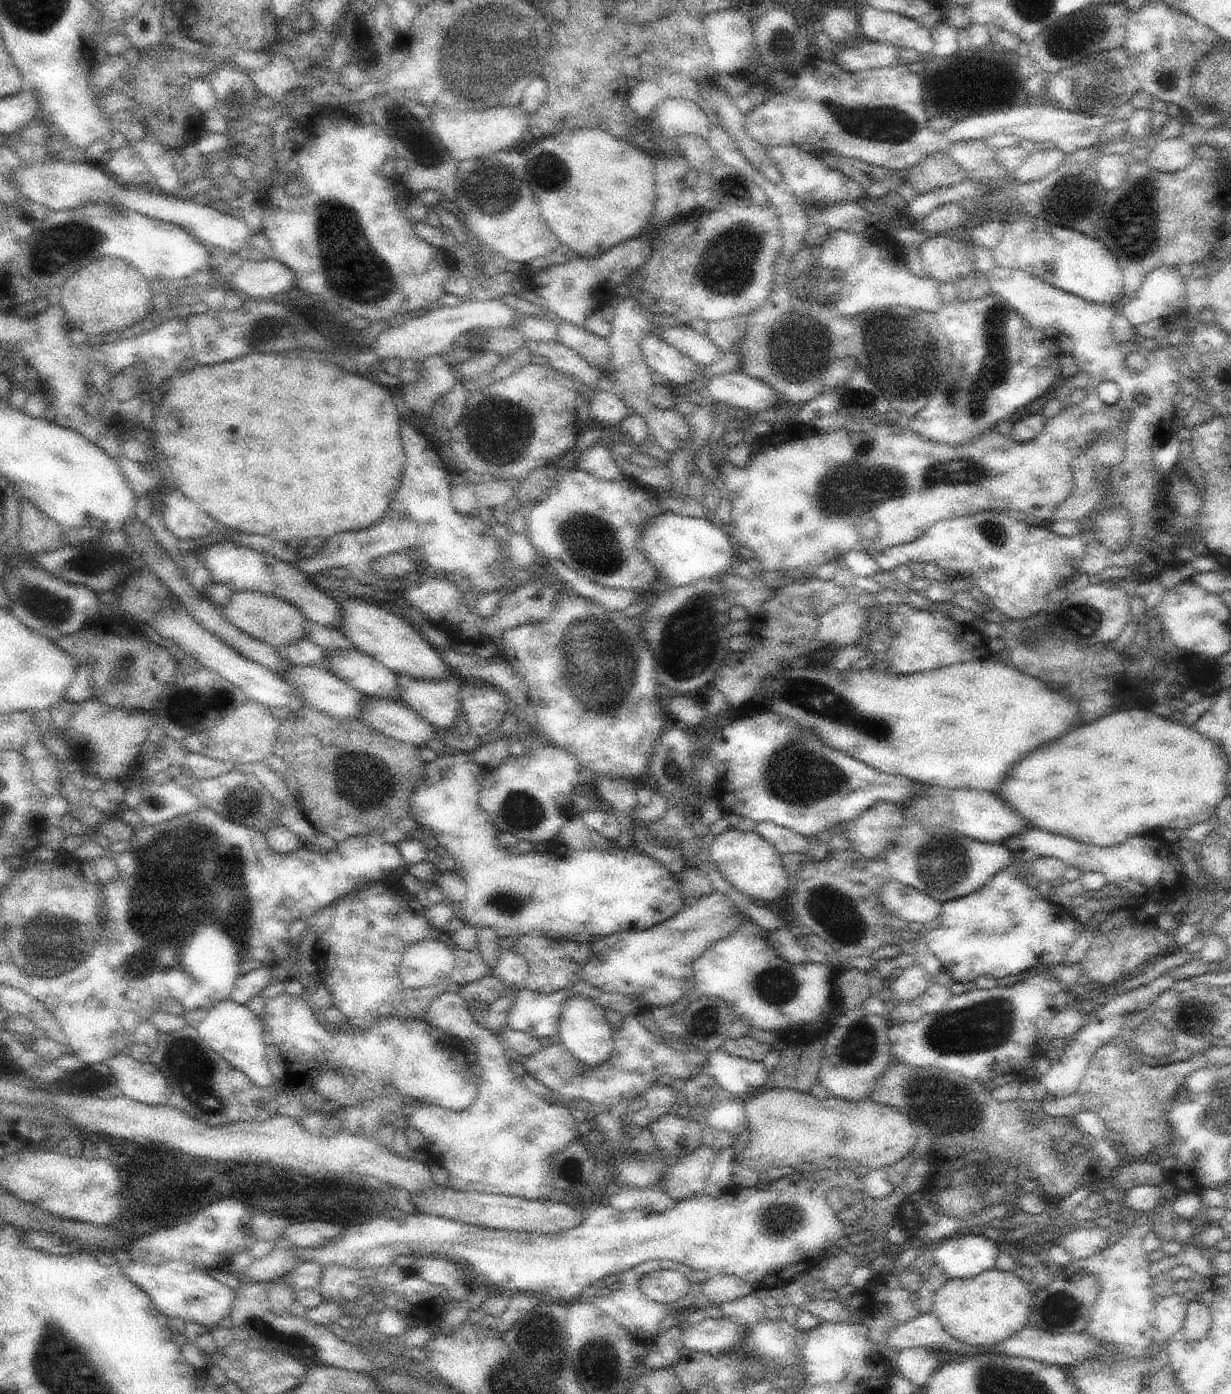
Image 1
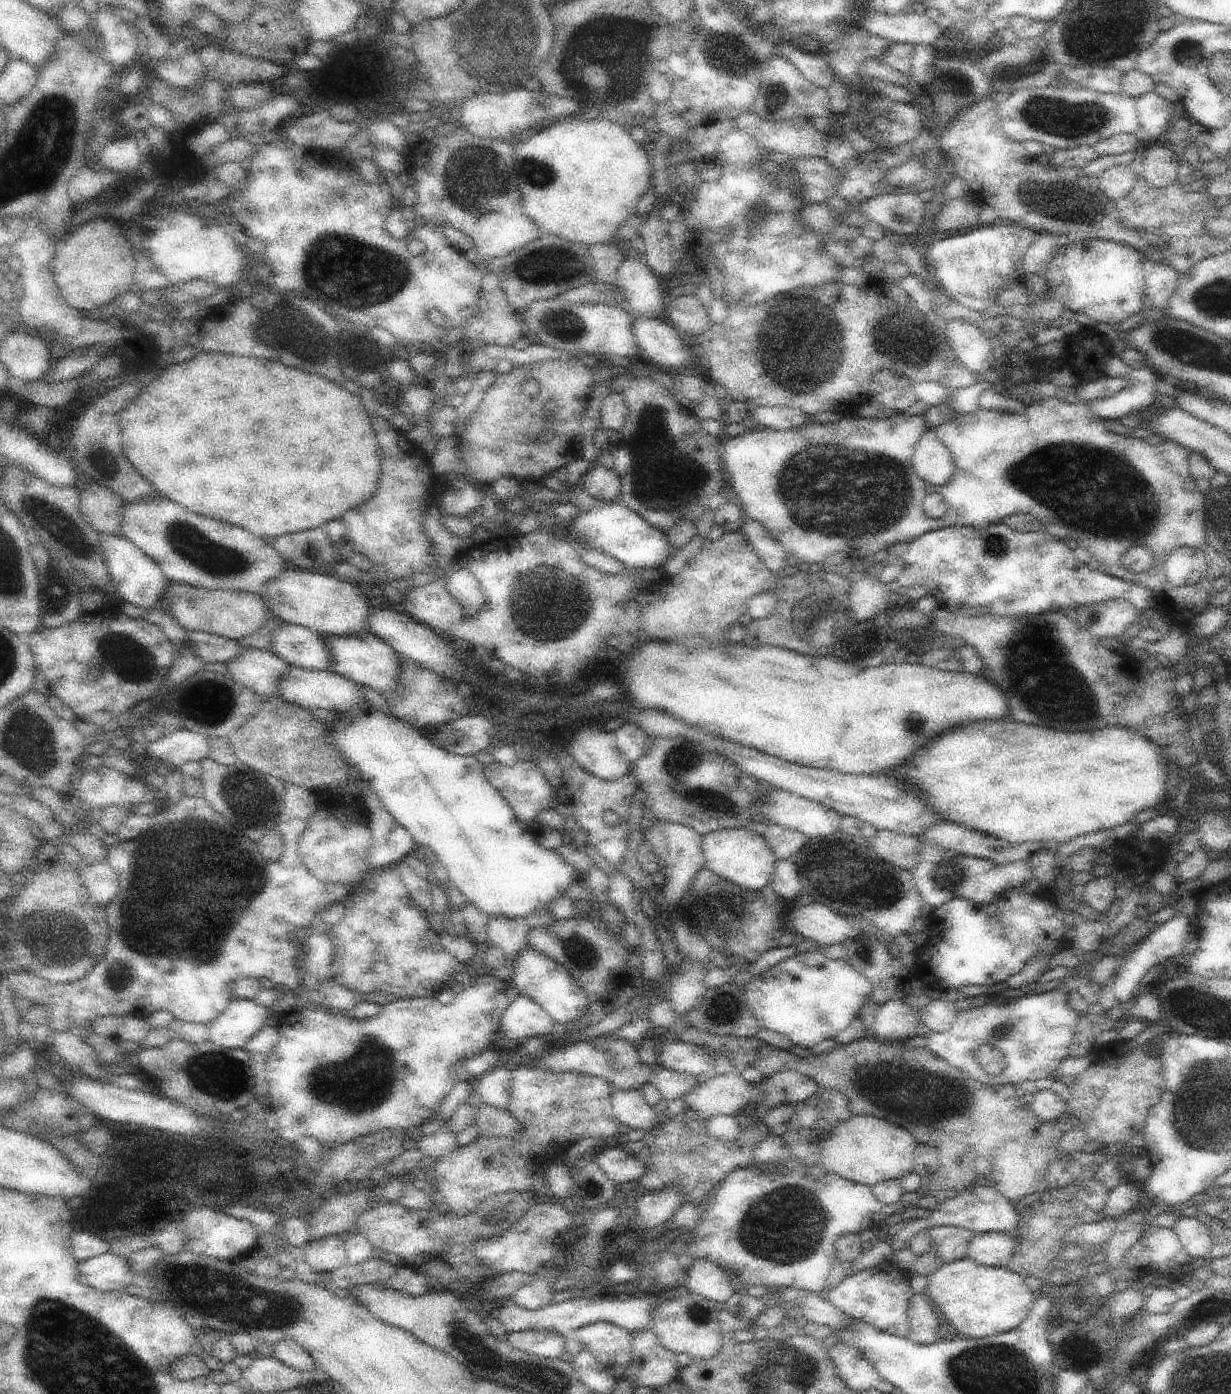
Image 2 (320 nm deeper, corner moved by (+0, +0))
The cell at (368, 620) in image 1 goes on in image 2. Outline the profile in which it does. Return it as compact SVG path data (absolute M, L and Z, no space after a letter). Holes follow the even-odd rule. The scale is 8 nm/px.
M286 566L281 573L266 582L263 593L265 594L264 600L268 603L271 616L278 617L284 623L302 625L322 635L357 635L364 631L370 631L369 614L371 606L368 602L368 597L351 583L336 578L332 571L319 573L318 571L300 570L292 566Z

